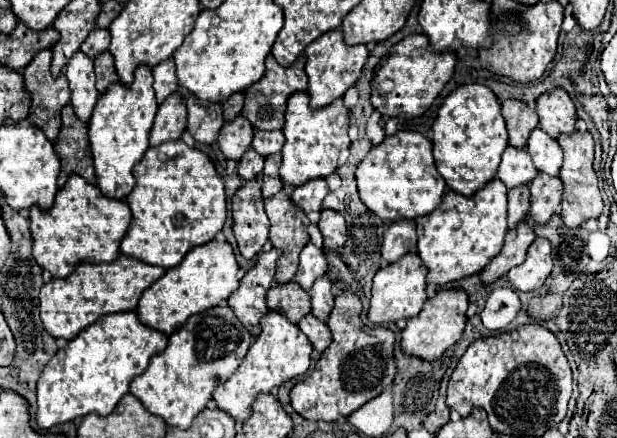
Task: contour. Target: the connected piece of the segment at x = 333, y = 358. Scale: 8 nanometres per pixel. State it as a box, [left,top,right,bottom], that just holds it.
[289,290,397,422]

